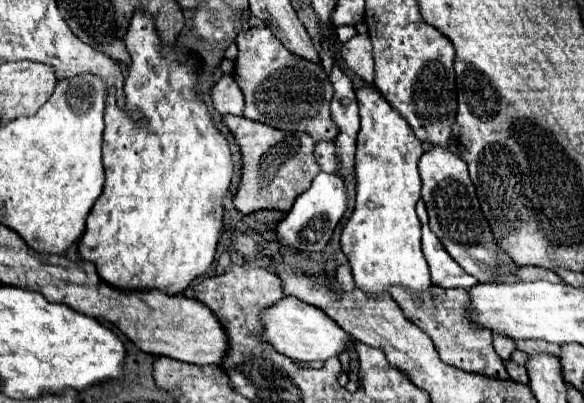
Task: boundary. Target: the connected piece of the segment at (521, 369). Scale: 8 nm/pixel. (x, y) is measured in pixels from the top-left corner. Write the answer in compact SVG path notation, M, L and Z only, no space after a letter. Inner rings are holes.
M507 360L507 372L509 372L511 380L527 384L527 370L525 370L525 366L519 366L513 360Z

